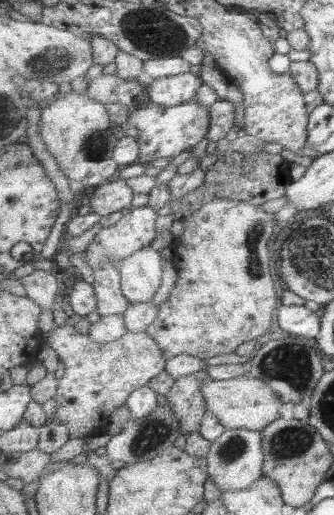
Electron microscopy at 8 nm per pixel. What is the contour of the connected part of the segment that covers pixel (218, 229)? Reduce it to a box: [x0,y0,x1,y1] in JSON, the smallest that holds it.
[148,199,281,360]

